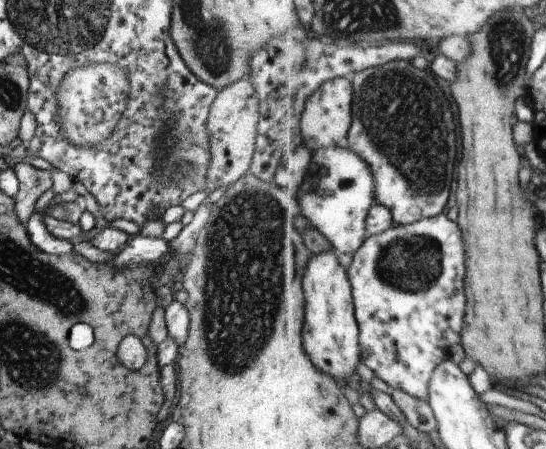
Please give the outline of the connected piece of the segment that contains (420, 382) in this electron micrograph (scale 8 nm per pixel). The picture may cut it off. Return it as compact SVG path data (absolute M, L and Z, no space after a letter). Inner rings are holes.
M444 213L431 218L422 218L411 224L394 225L380 235L369 236L358 252L353 254L353 260L347 272L351 278L353 296L355 297L356 319L360 327L360 347L363 350L365 365L390 387L400 389L409 395L428 401L431 392L432 375L436 367L443 361L450 359L450 351L454 344L462 342L462 329L467 309L467 249L463 248L464 238L458 222L450 221Z

